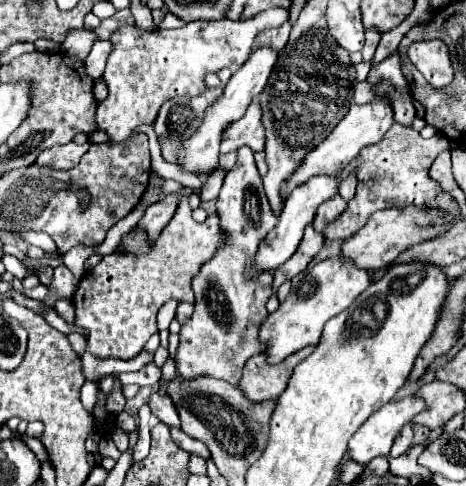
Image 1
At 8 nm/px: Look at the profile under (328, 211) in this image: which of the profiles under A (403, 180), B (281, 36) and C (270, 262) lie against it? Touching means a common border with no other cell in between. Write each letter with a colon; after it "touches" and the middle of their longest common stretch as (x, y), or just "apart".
A: touches (336, 218)
B: apart
C: touches (319, 207)

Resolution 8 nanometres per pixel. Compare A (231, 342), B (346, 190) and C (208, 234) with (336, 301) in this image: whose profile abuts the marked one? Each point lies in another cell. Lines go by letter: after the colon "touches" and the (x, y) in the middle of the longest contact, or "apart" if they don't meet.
A: touches (259, 333)
B: apart
C: apart

